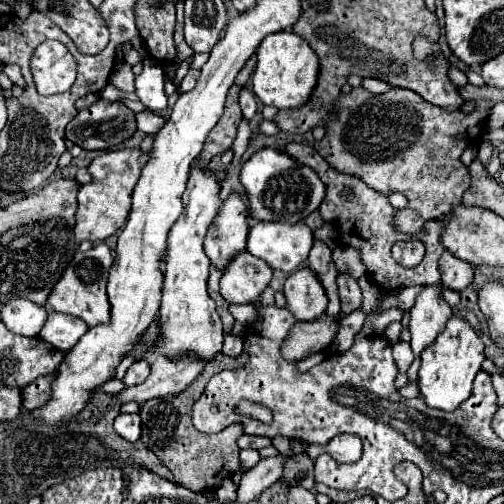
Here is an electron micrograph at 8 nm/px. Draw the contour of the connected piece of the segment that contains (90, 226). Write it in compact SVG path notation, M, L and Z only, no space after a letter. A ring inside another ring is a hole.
M134 148L134 150L114 150L92 160L88 170L94 176L94 182L82 186L78 192L78 210L74 224L76 246L84 240L102 242L124 226L130 212L130 194L138 182L146 158L148 154L142 154L138 148Z

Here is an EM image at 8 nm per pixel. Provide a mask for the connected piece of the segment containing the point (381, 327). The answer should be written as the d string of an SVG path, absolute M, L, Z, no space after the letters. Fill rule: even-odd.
M398 308L385 310L373 323L372 329L375 334L381 335L387 326L393 321L401 321L404 314Z

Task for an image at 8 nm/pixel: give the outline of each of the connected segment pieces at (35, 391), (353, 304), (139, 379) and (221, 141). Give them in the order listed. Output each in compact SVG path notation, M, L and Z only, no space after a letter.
M54 374L50 378L38 378L38 382L32 382L30 386L22 388L22 408L34 410L50 400L50 384Z
M340 274L338 276L338 296L340 296L342 314L350 314L358 310L362 304L362 292L360 292L356 278L352 278L350 274Z
M138 360L128 368L128 372L124 376L124 384L126 386L138 386L148 378L148 374L150 374L150 364L146 360Z
M232 86L228 90L228 98L226 98L226 108L222 118L218 120L218 124L214 126L214 130L208 134L202 152L198 154L198 166L200 170L206 170L210 166L210 160L214 156L218 156L220 152L228 150L236 138L236 128L242 120L242 110L238 104L238 94L240 94L240 86Z

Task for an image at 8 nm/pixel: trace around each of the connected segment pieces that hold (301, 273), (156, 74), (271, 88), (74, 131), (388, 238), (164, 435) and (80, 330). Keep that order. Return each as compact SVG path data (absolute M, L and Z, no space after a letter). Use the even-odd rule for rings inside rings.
M310 268L296 270L284 284L286 310L298 320L316 320L326 312L326 294L318 286L318 278L310 274Z
M146 56L142 64L144 70L134 80L134 94L148 110L160 112L168 104L168 98L164 94L164 70L156 64L150 64L150 56Z
M288 30L274 32L266 36L256 50L256 70L252 76L252 92L258 96L262 104L270 104L276 108L298 108L314 90L314 82L318 80L318 58L310 50L308 42Z
M100 98L98 102L76 114L76 118L66 128L66 138L84 150L108 150L128 140L134 132L136 132L136 114L122 102L110 102Z
M288 144L286 148L288 156L292 156L294 160L310 166L318 176L320 180L326 184L326 198L324 202L320 204L320 216L324 222L336 226L338 230L338 236L344 236L346 232L352 232L356 238L340 238L340 242L344 246L350 246L350 248L356 248L360 252L360 260L362 264L366 266L366 272L368 276L378 284L378 286L394 286L394 288L406 288L406 286L424 286L424 284L440 284L440 272L438 272L438 258L442 256L444 248L440 244L440 230L442 230L442 224L438 220L432 220L432 222L426 222L422 226L422 230L414 236L414 240L420 240L424 246L426 246L426 256L424 260L414 266L414 268L398 268L398 262L394 262L392 254L390 254L390 248L400 242L400 240L410 240L410 236L404 236L400 234L398 230L392 228L390 220L392 220L392 214L394 214L394 208L390 206L388 198L378 194L376 190L370 190L360 178L356 176L348 176L348 174L342 174L342 172L336 172L326 160L322 160L316 150L312 146L306 146L306 144Z
M188 388L186 392L172 396L172 400L148 400L140 406L142 418L142 442L166 462L166 468L174 478L192 492L216 490L222 478L234 476L240 470L240 450L236 446L238 436L242 436L242 426L234 424L220 434L202 434L194 428L190 412L196 398L202 396L202 388ZM188 396L188 398L184 398ZM184 400L188 402L184 402Z
M50 312L50 318L46 320L46 326L42 328L40 338L50 342L62 352L68 352L88 330L86 322L72 314L60 314L60 312Z

